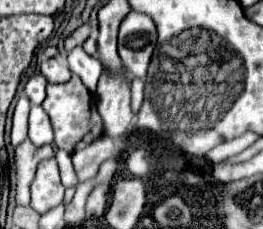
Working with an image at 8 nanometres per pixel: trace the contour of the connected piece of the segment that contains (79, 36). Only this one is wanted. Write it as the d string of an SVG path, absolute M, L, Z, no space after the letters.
M82 25L82 27L78 27L78 29L66 39L66 43L64 43L66 51L72 51L76 45L82 45L82 43L88 39L88 35L90 35L90 25Z

